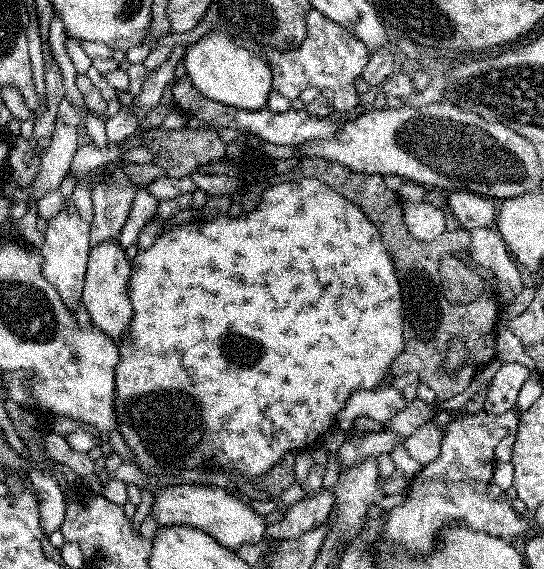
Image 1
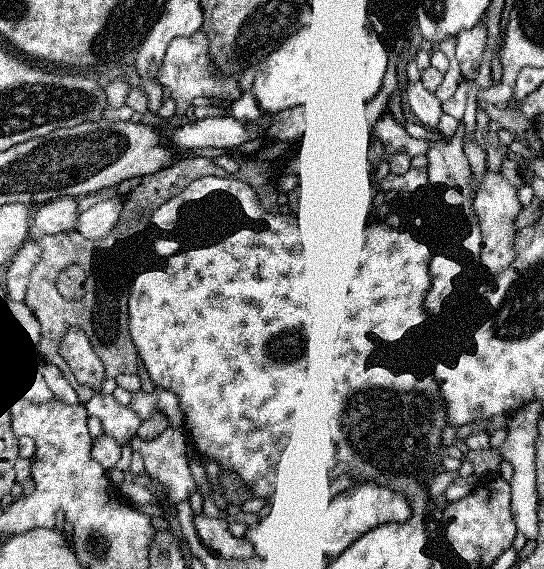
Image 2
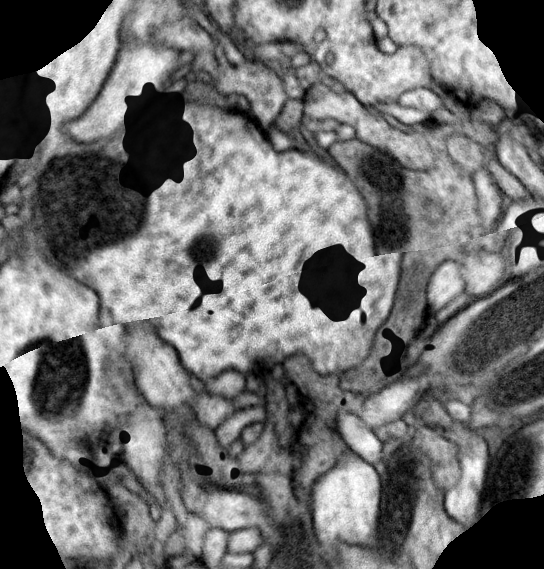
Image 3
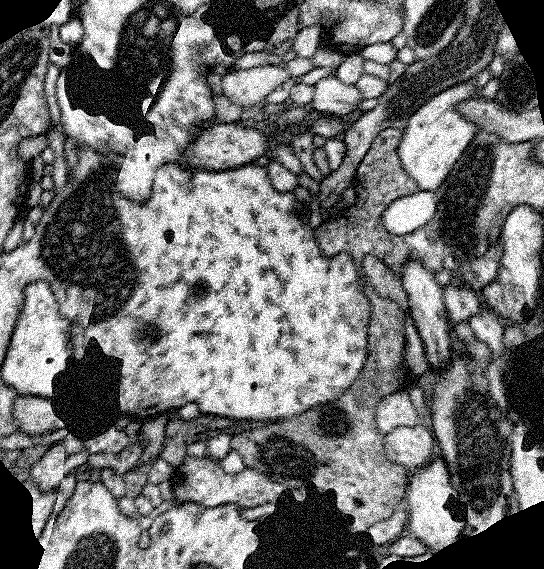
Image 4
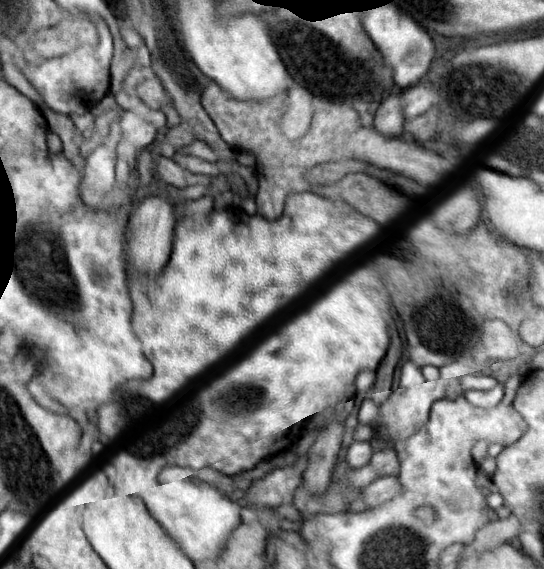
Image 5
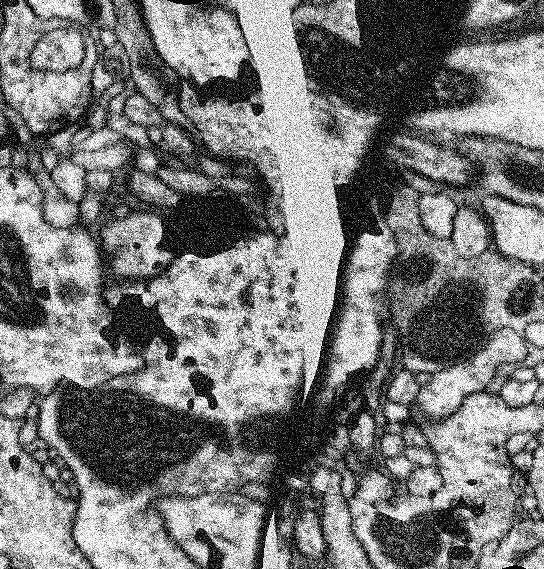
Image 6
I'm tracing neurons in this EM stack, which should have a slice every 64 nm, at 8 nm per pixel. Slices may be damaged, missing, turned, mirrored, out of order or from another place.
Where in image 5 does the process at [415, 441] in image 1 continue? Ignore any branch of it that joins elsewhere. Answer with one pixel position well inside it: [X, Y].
[362, 478]

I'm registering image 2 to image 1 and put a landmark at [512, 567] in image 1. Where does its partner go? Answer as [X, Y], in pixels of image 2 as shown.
[8, 563]

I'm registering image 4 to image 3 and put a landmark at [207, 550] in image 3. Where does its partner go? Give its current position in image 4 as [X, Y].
[349, 63]

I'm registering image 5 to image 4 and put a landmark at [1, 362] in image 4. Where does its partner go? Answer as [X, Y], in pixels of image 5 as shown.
[181, 545]

